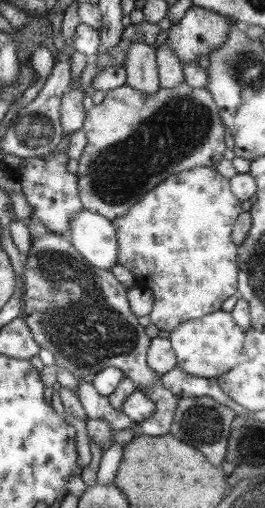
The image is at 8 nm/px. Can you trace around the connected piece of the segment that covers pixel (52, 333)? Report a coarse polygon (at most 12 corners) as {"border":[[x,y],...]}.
{"border":[[34,217],[20,316],[76,379],[210,397],[215,378],[154,373],[124,288]]}

